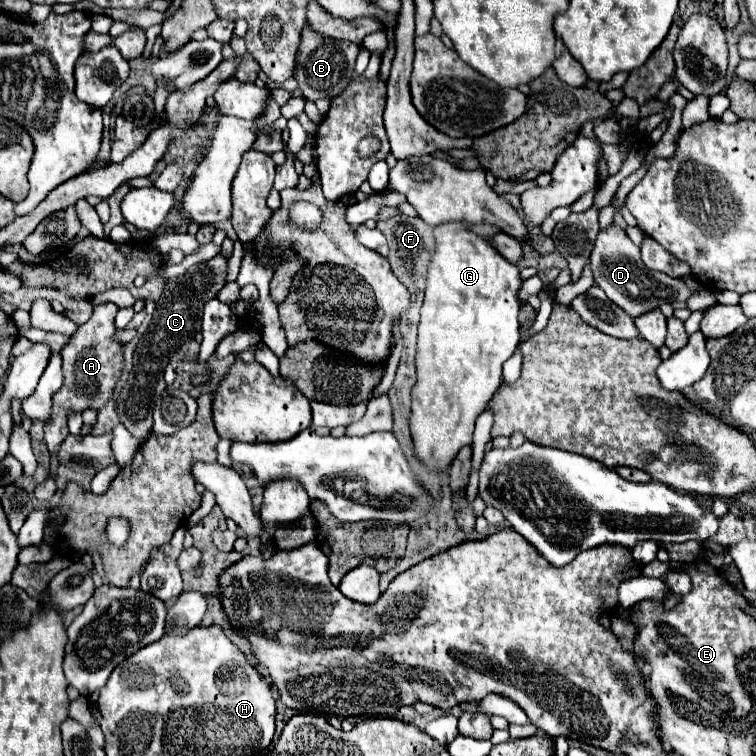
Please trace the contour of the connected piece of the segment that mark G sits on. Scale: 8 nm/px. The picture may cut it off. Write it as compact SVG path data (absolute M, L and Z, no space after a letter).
M449 222L449 224L441 224L433 228L435 234L435 252L431 256L429 268L427 268L427 288L425 288L425 300L421 306L421 322L419 322L419 340L417 340L417 384L413 388L413 404L411 404L411 436L415 442L415 454L419 456L419 460L423 460L423 464L429 470L447 470L451 460L455 458L455 454L471 444L471 436L473 436L473 428L475 428L475 420L477 416L485 410L487 402L491 400L493 392L497 390L497 386L501 384L501 366L505 360L509 360L513 356L513 352L517 350L519 344L519 288L523 284L519 268L513 266L509 260L505 260L491 244L491 238L487 236L479 236L471 230L471 224L465 222Z

